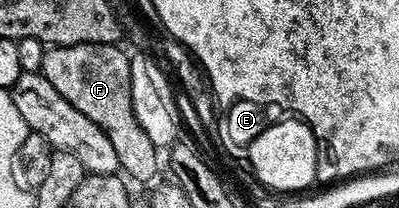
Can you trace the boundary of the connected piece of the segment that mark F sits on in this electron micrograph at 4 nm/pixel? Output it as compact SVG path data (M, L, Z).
M68 46L49 48L44 56L49 59L40 67L40 74L53 86L58 94L85 117L100 126L116 150L119 167L130 174L129 179L138 182L150 181L158 172L158 148L148 138L142 126L136 120L131 94L131 57L125 49L114 46Z

